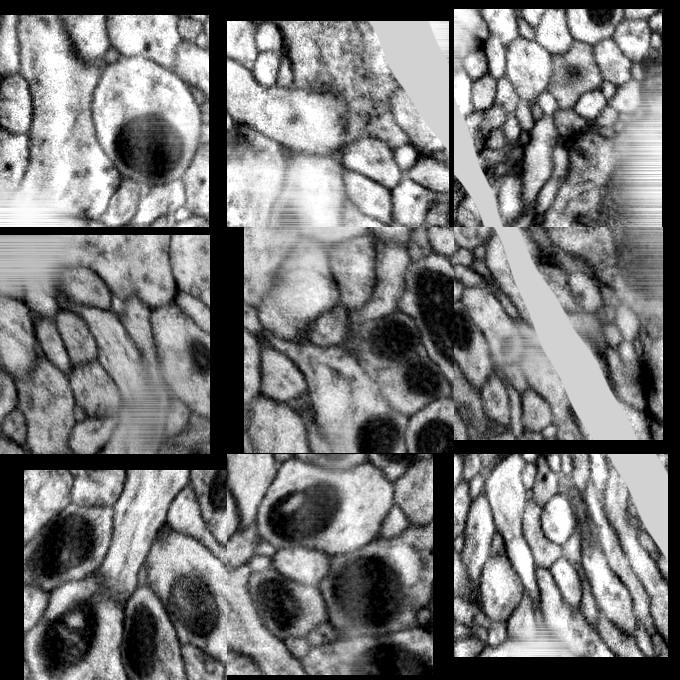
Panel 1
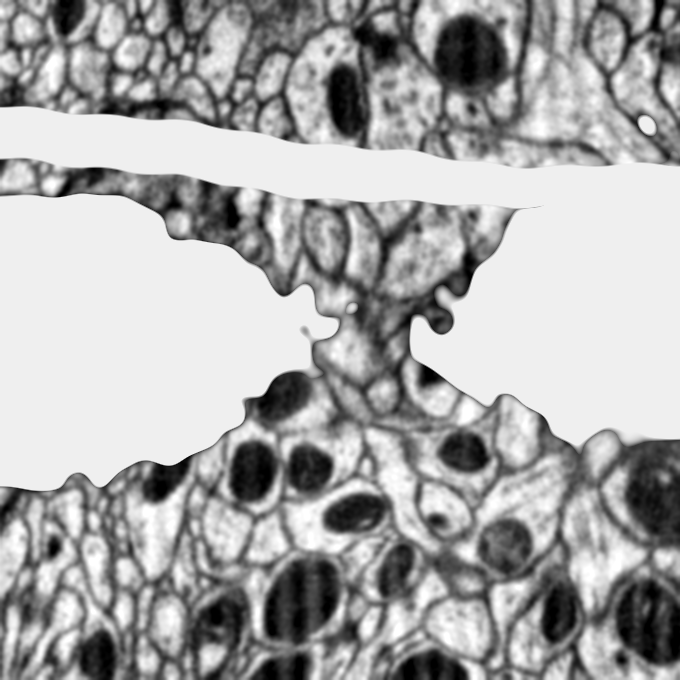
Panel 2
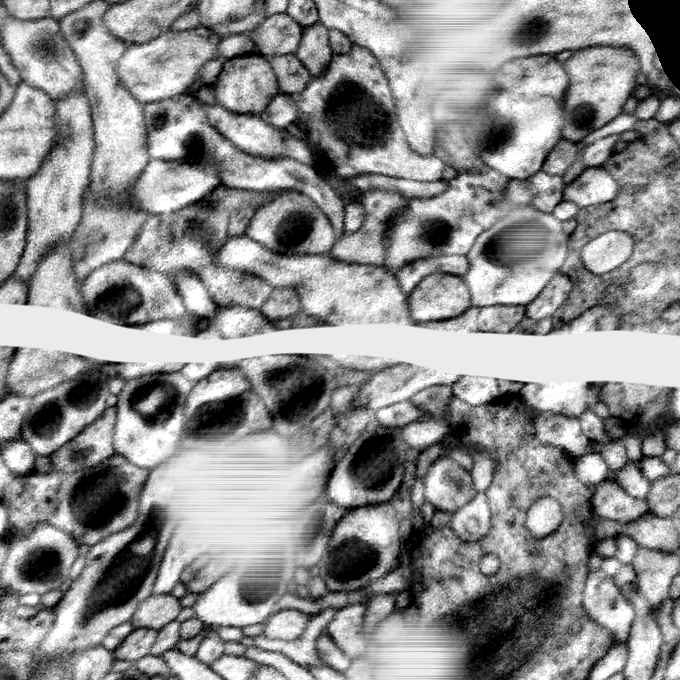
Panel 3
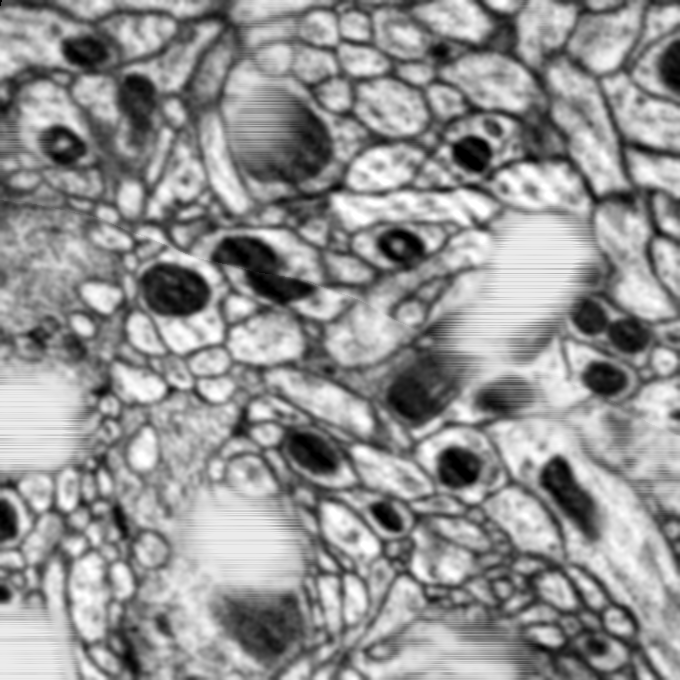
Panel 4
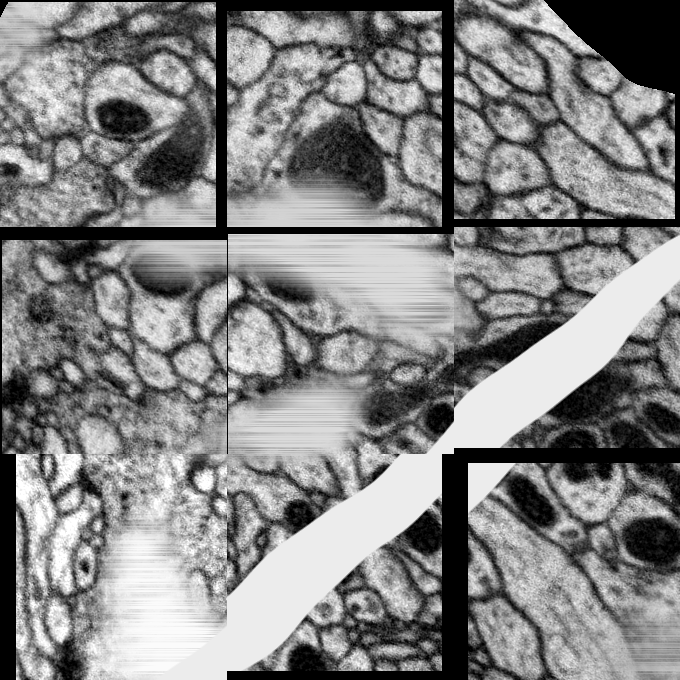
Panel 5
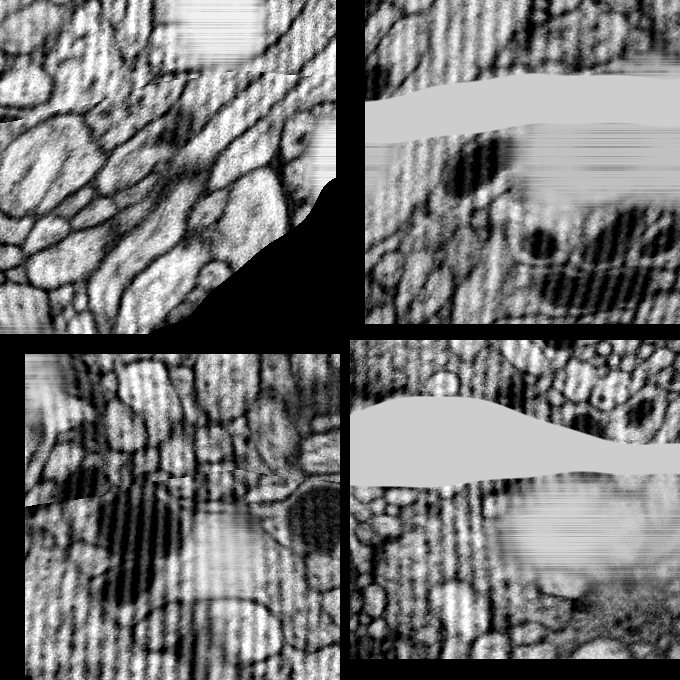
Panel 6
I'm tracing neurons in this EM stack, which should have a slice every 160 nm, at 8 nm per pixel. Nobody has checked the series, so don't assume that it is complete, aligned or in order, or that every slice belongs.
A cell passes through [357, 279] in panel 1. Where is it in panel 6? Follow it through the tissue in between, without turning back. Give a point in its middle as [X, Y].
[228, 377]

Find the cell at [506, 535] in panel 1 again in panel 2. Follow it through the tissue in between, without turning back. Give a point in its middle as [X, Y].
[155, 507]

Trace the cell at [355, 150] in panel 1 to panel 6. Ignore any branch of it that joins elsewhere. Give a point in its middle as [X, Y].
[123, 429]

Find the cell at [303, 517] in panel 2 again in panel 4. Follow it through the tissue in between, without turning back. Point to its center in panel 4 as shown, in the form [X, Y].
[535, 360]

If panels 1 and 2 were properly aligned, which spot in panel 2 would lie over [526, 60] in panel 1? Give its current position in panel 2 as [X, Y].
[147, 41]

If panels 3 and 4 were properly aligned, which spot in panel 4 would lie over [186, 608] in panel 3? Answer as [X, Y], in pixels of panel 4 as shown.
[514, 566]

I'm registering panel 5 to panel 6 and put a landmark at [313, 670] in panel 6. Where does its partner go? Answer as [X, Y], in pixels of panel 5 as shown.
[297, 21]

